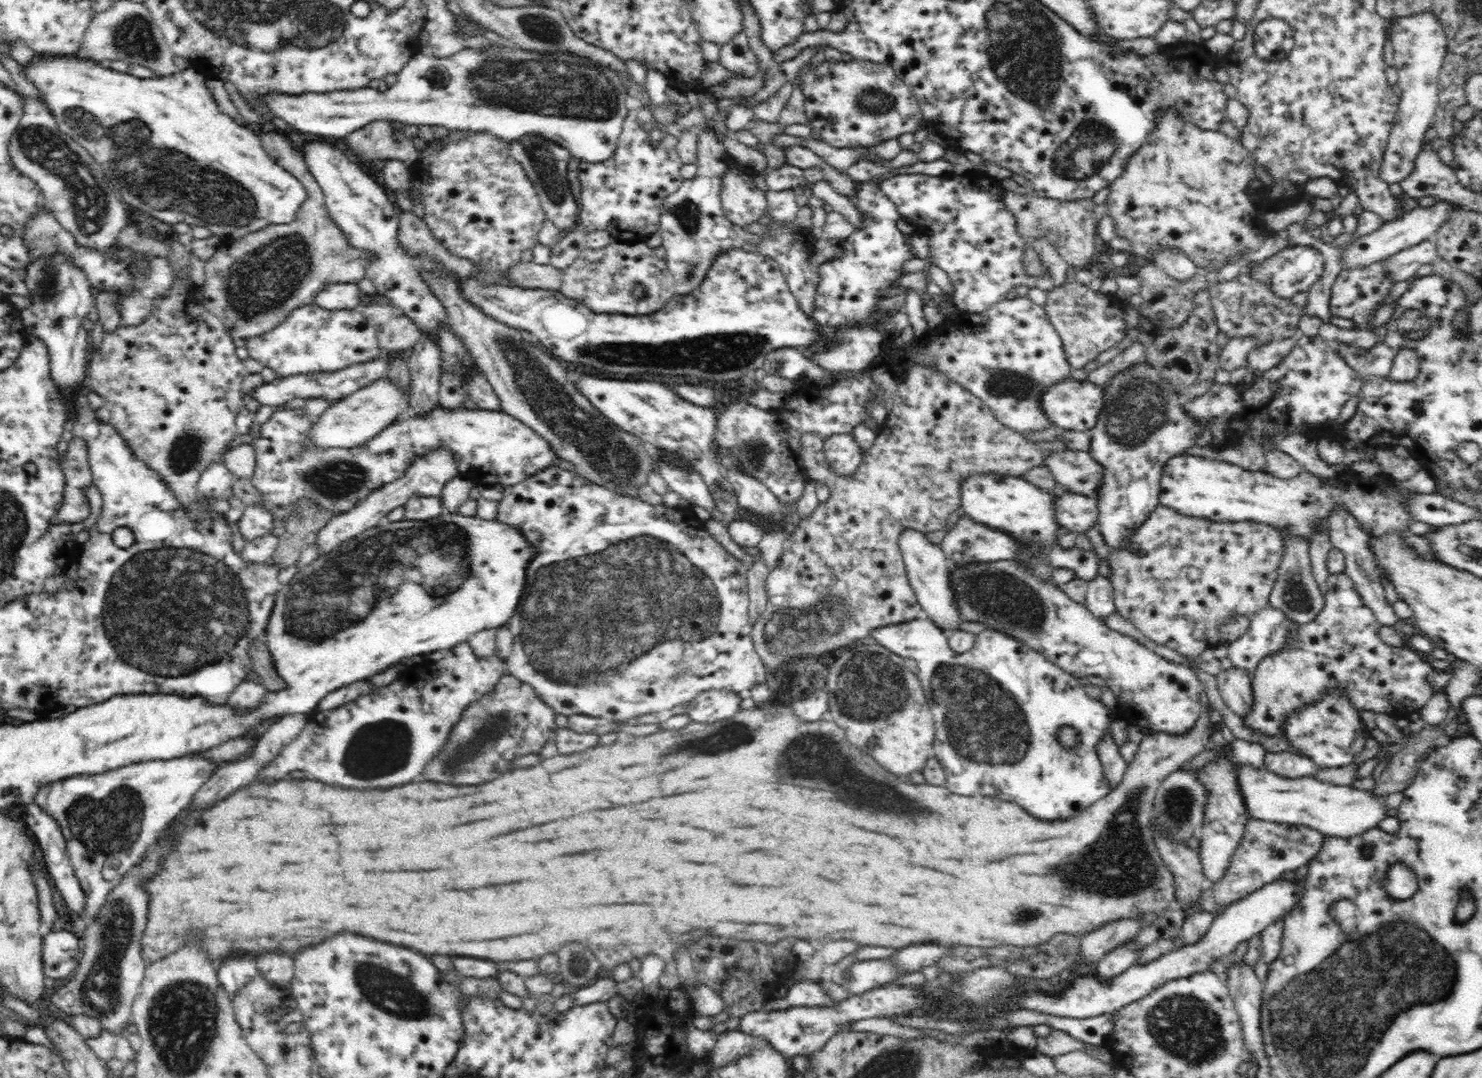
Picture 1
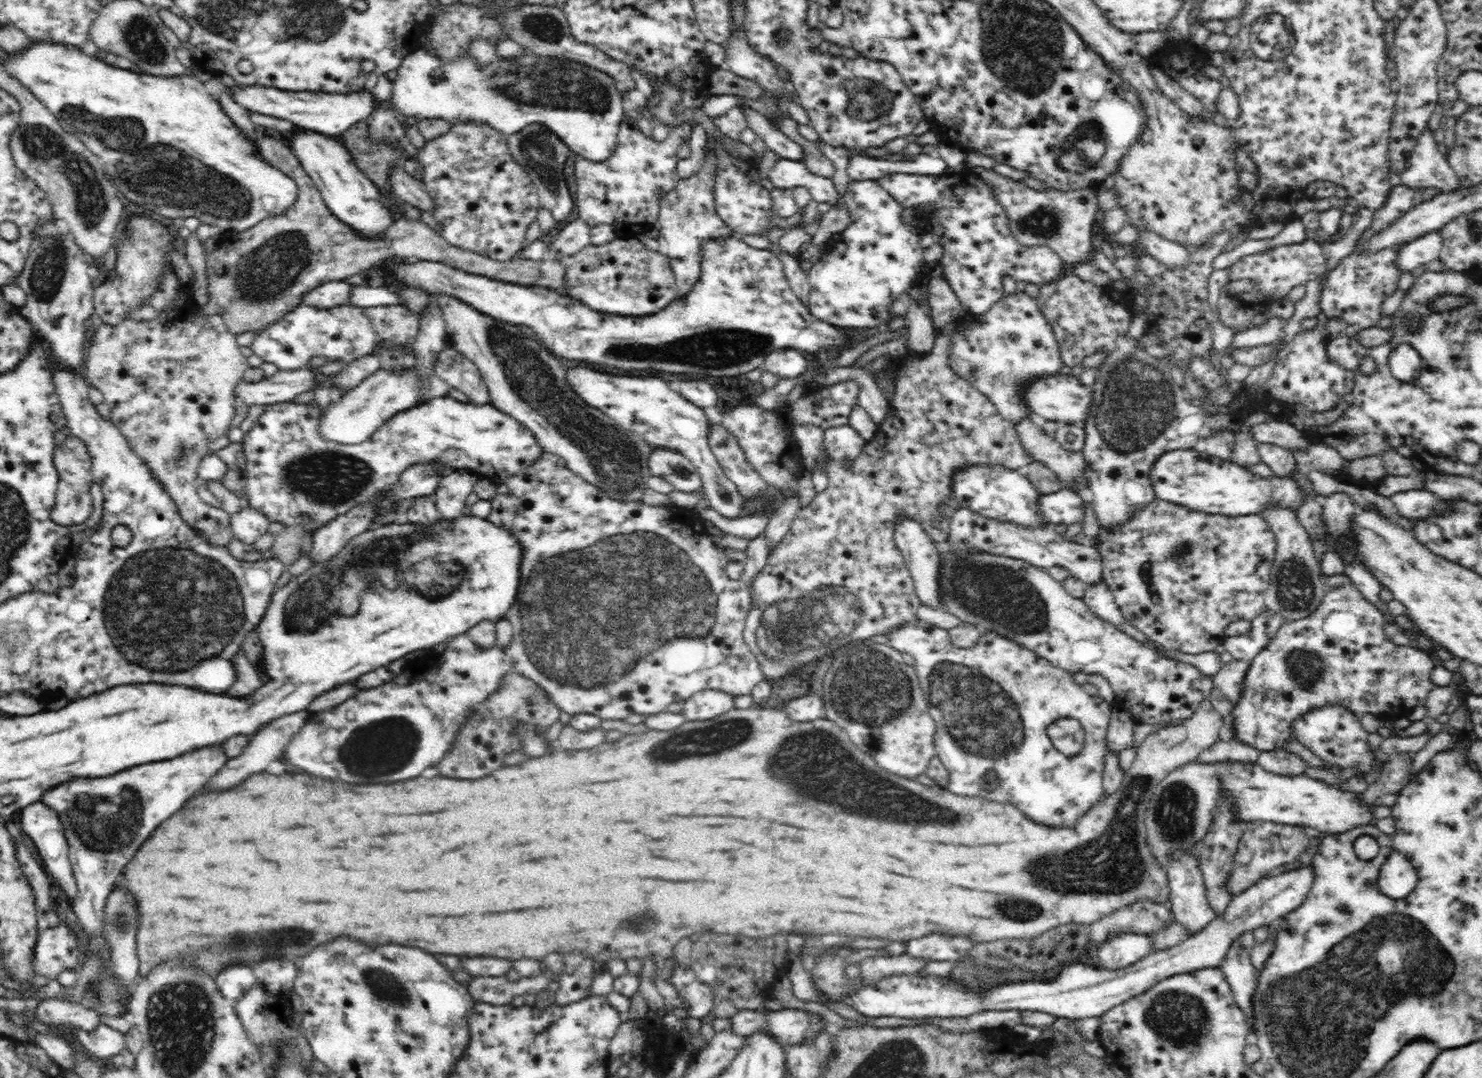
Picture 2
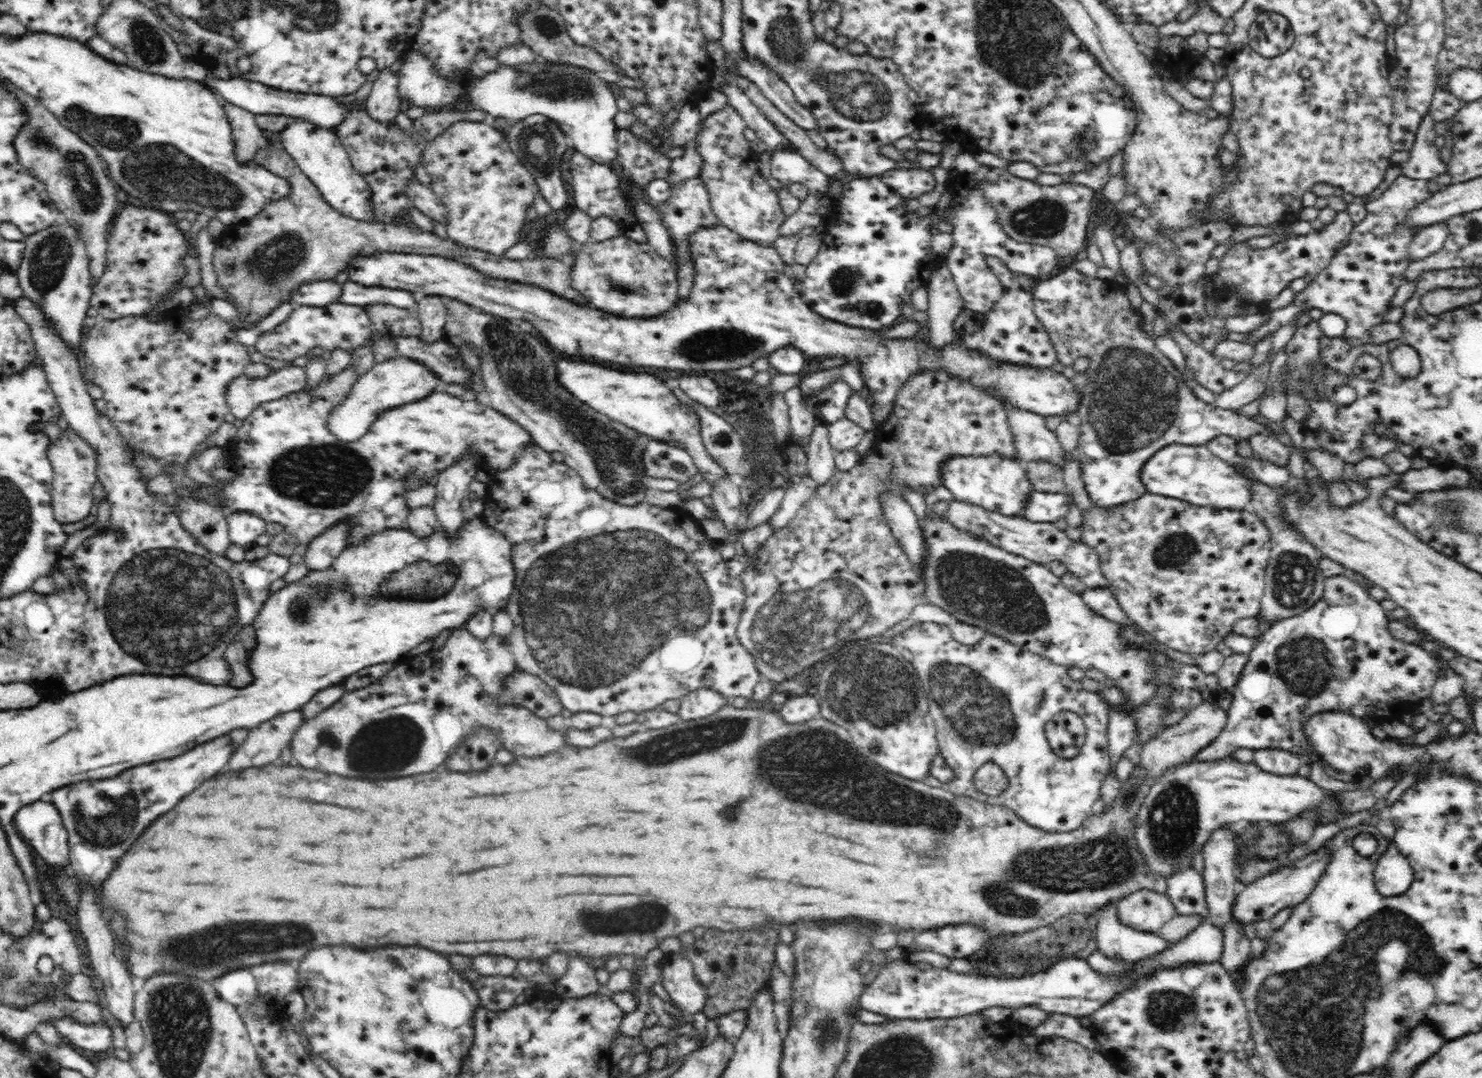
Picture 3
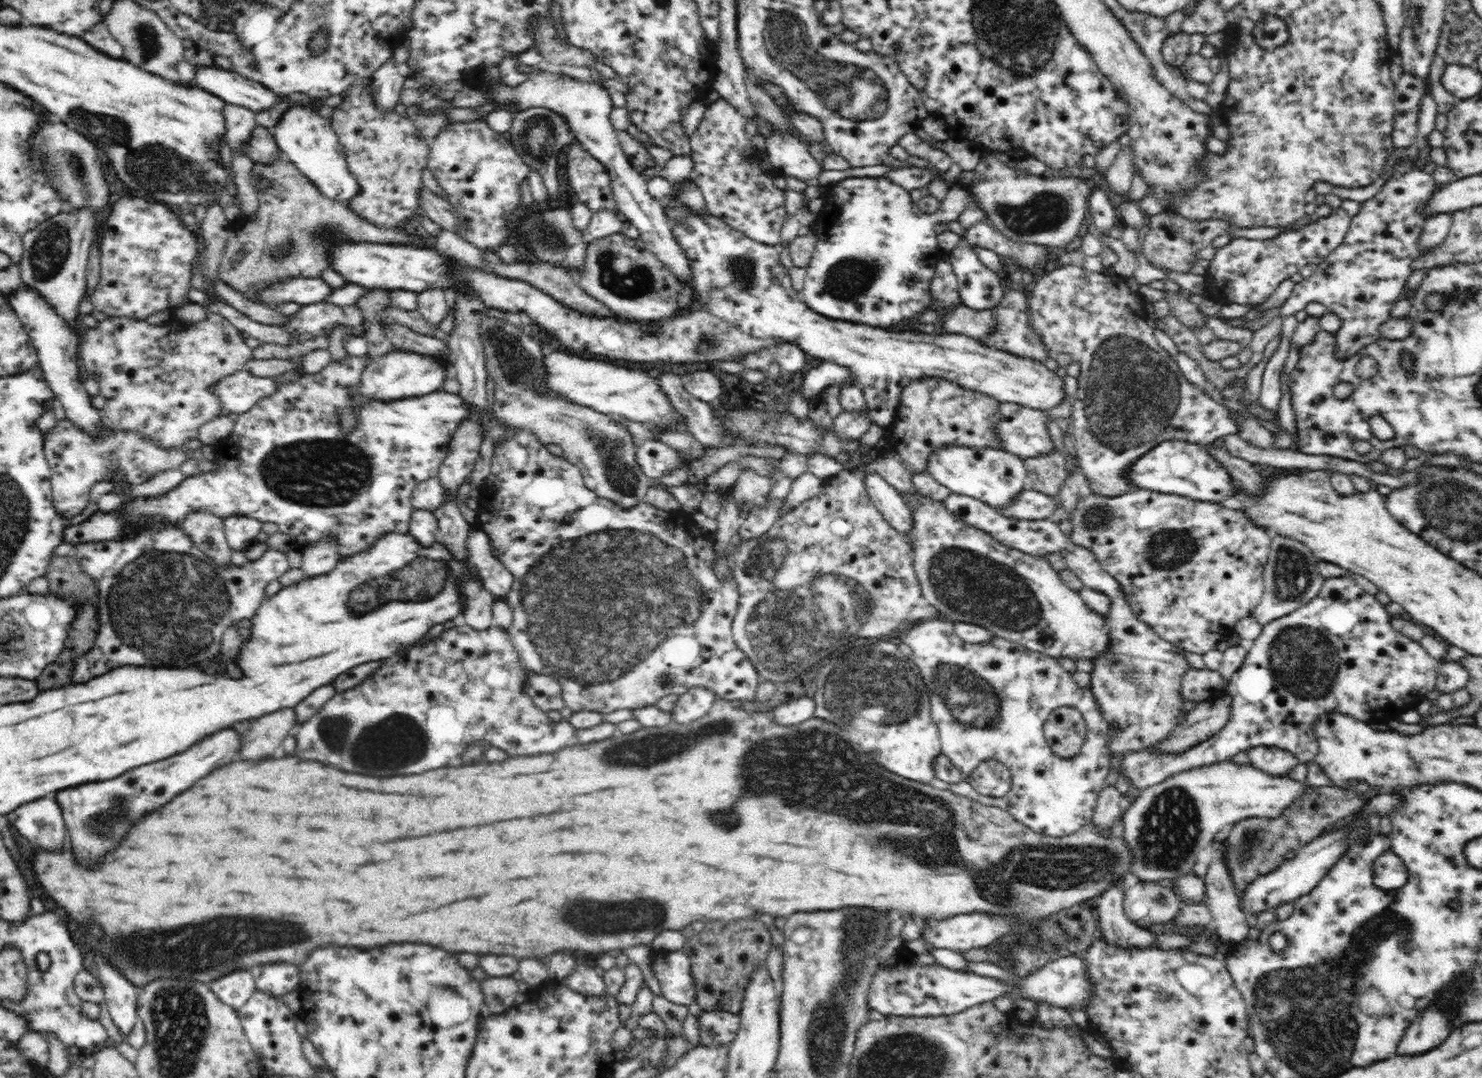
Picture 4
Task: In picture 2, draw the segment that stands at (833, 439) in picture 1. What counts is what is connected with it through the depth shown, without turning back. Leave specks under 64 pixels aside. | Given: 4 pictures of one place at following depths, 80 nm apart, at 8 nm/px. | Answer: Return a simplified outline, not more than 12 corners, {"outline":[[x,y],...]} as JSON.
{"outline":[[849,425],[824,430],[831,460],[852,464],[865,440]]}

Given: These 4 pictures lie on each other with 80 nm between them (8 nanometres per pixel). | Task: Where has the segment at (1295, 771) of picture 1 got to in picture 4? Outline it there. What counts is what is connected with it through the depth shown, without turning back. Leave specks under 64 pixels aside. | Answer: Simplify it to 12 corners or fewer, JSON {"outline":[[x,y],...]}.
{"outline":[[1275,746],[1246,749],[1249,764],[1283,777],[1299,763]]}

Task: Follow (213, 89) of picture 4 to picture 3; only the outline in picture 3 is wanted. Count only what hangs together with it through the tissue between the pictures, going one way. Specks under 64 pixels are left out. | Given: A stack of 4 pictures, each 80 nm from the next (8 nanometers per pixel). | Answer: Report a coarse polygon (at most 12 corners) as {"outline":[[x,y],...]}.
{"outline":[[238,75],[209,79],[226,102],[254,115],[304,118],[335,131],[349,106],[281,91]]}

